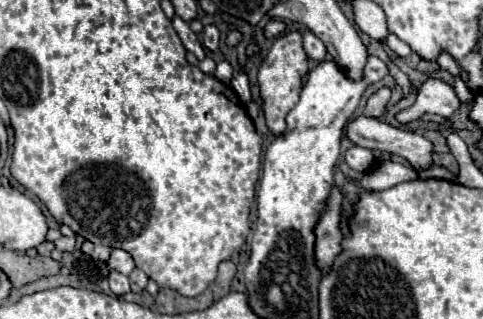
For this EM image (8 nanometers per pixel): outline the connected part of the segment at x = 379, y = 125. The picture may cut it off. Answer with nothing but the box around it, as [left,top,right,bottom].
[344,116,432,168]

